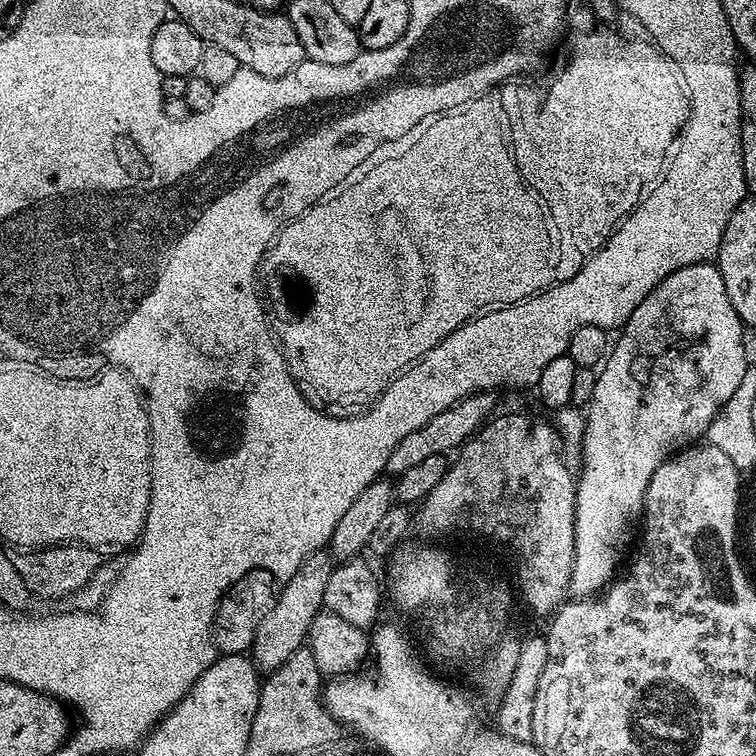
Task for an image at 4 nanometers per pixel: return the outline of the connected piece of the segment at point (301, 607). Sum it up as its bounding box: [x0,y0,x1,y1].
[250,550,334,673]

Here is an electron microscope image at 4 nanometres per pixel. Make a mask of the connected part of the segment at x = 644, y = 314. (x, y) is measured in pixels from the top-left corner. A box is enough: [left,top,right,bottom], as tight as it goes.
[568,262,750,598]

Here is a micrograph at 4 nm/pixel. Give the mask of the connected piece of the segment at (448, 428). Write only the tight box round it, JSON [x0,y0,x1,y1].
[384,392,497,478]

